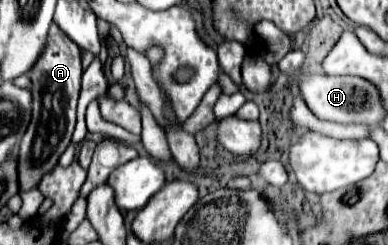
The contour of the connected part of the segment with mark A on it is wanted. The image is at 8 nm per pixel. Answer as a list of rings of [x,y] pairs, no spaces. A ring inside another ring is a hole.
[[[55,23],[49,29],[47,47],[29,77],[33,83],[33,117],[17,153],[19,191],[31,191],[39,187],[39,181],[45,177],[45,173],[51,173],[51,169],[57,165],[59,157],[71,143],[75,127],[75,109],[81,89],[81,51],[69,37],[59,33],[59,27]]]

